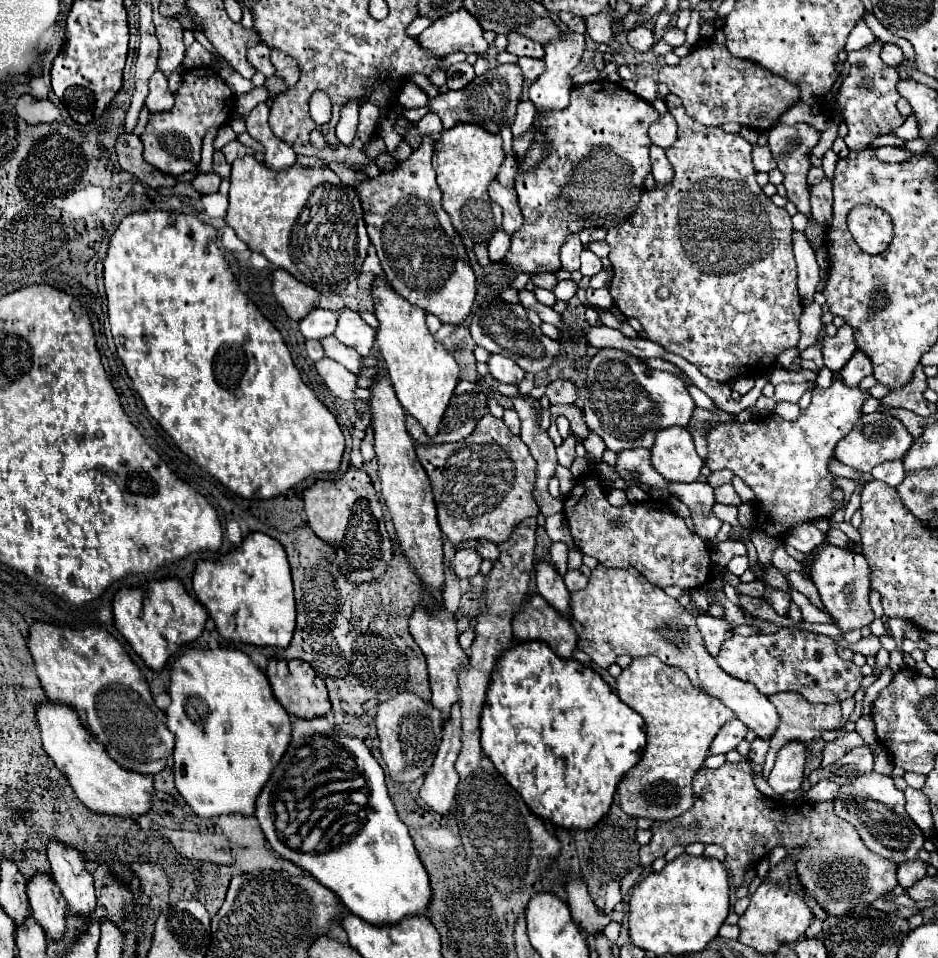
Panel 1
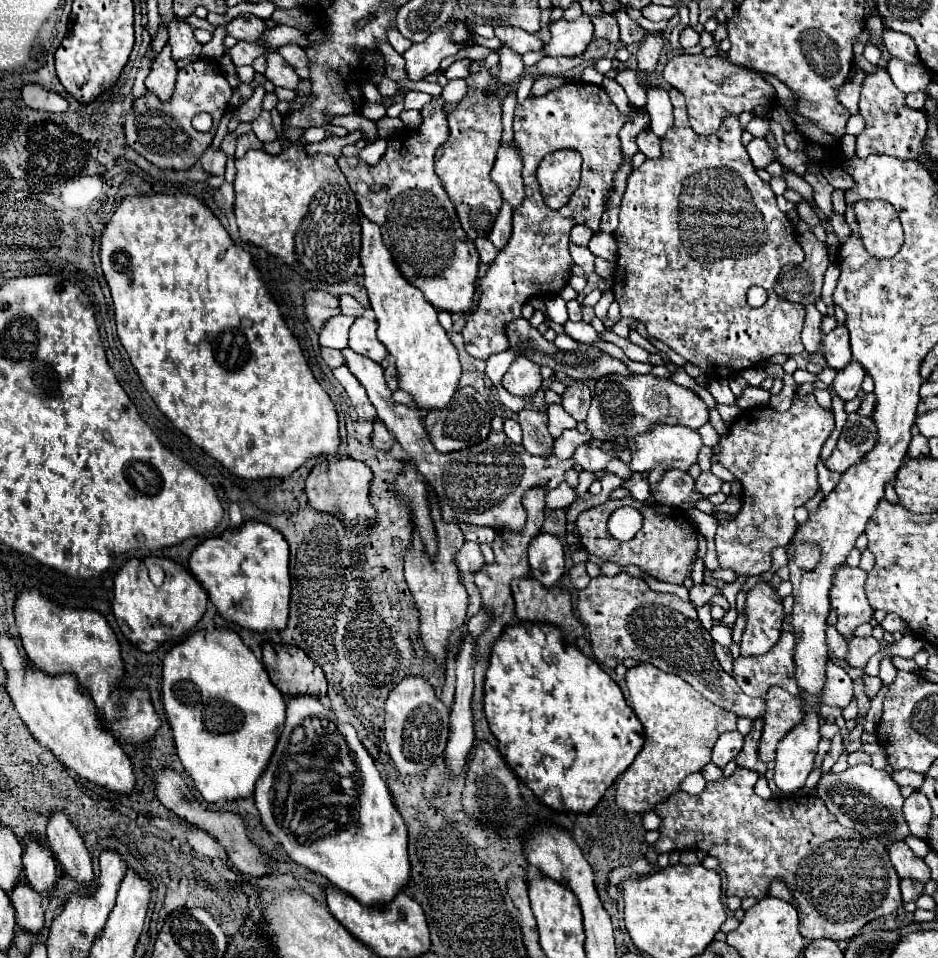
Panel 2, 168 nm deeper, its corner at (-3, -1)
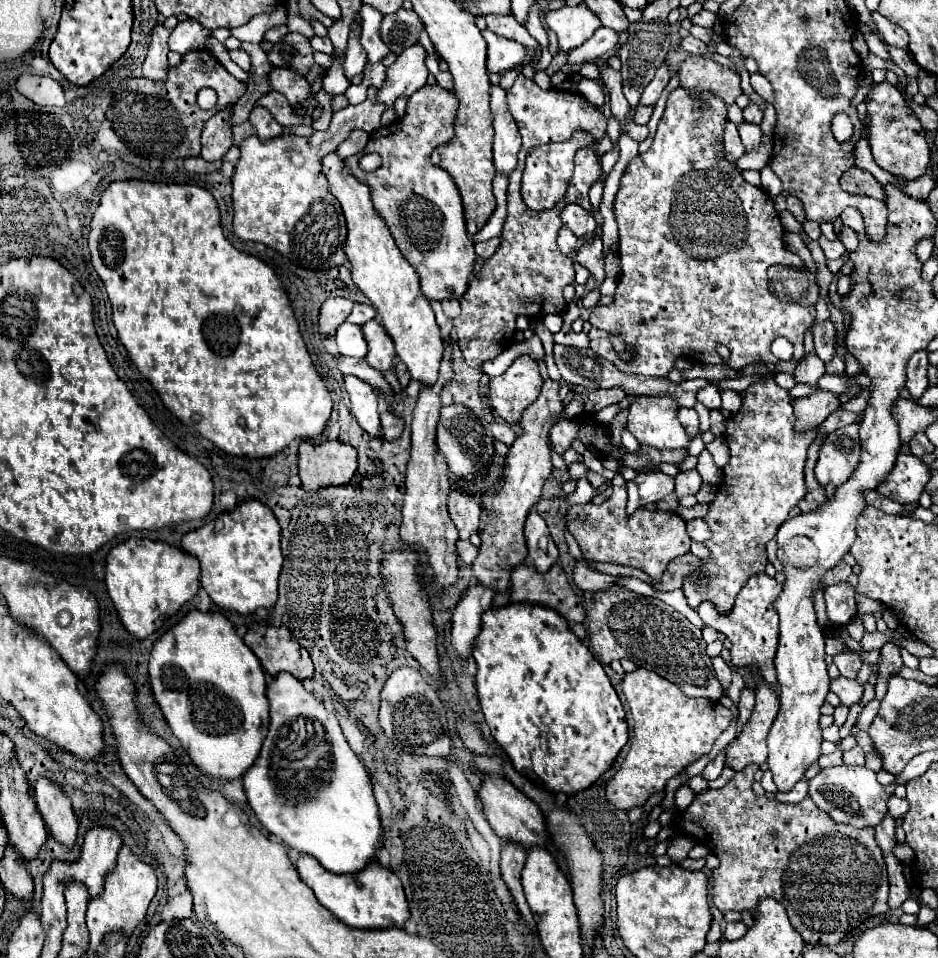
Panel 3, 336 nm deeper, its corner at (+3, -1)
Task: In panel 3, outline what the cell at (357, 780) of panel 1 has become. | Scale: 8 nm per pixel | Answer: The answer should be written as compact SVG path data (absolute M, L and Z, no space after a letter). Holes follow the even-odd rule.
M284 671L274 675L272 683L266 687L266 697L270 703L268 735L262 743L258 759L242 775L252 811L264 829L276 835L286 847L316 857L330 873L358 873L370 863L370 859L376 857L376 843L382 833L370 773L344 739L336 715L318 703L316 697L304 689L300 679Z

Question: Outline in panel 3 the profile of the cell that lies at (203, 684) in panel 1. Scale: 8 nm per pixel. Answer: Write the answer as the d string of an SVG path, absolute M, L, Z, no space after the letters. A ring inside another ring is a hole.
M190 609L182 621L170 627L154 643L148 673L154 699L198 771L202 775L220 777L226 781L240 779L256 761L260 745L268 733L268 699L264 669L258 657L238 637L234 625L218 611L202 613L198 609Z

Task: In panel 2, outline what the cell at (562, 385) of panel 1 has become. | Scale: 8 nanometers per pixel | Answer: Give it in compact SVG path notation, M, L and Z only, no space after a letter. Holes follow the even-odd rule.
M574 381L566 387L566 391L562 393L562 407L576 419L582 421L582 417L586 417L588 407L590 407L590 387L584 385L582 381Z

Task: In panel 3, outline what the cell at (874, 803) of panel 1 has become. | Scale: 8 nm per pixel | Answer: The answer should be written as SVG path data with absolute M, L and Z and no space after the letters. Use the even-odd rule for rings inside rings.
M840 765L840 767L822 769L810 781L808 793L810 793L812 801L818 805L818 809L826 811L838 823L848 823L854 827L874 827L888 813L888 809L886 809L888 795L884 793L884 787L876 781L876 773L866 767Z

